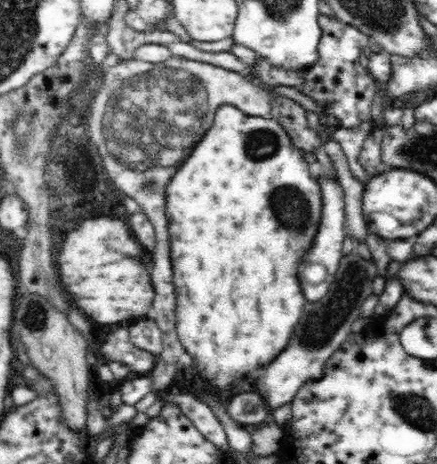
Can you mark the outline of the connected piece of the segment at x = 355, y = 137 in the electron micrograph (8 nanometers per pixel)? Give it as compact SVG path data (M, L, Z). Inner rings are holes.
M372 119L365 121L365 124L356 128L331 129L331 127L328 127L328 129L326 129L332 134L332 139L335 139L343 149L352 174L354 174L356 178L364 180L364 185L366 185L371 175L367 173L364 166L358 161L358 155L360 155L360 151L362 151L366 137L372 133L372 130L374 130L378 124L378 119Z

